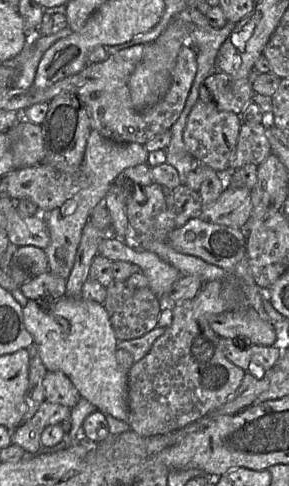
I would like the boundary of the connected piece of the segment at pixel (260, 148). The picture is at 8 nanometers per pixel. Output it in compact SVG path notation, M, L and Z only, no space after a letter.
M243 124L235 154L230 162L230 171L247 163L260 165L272 153L264 124Z

